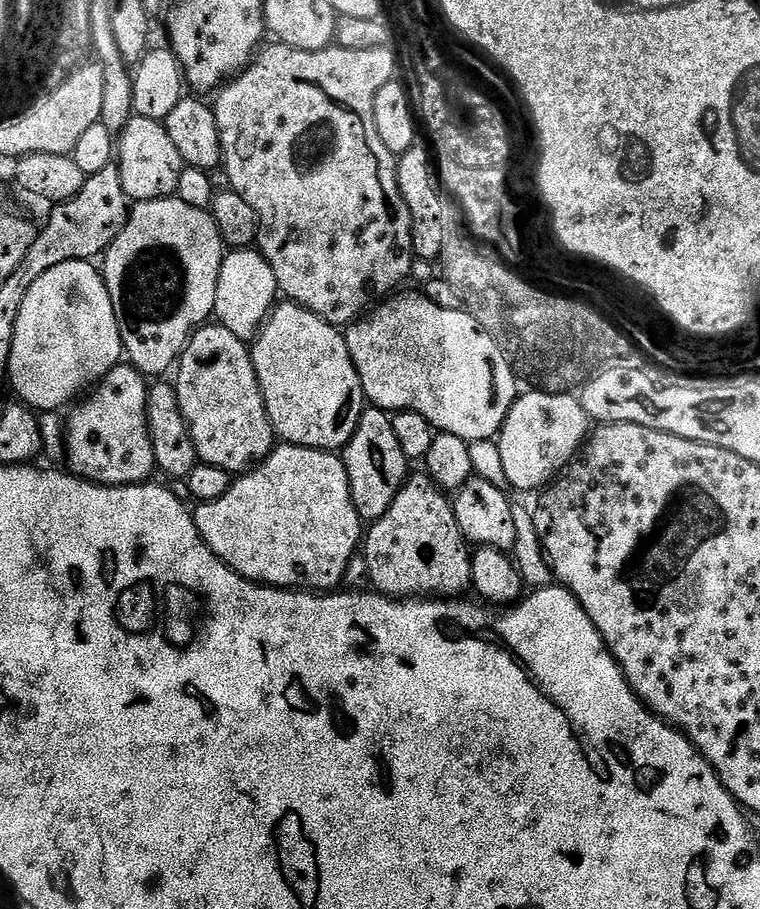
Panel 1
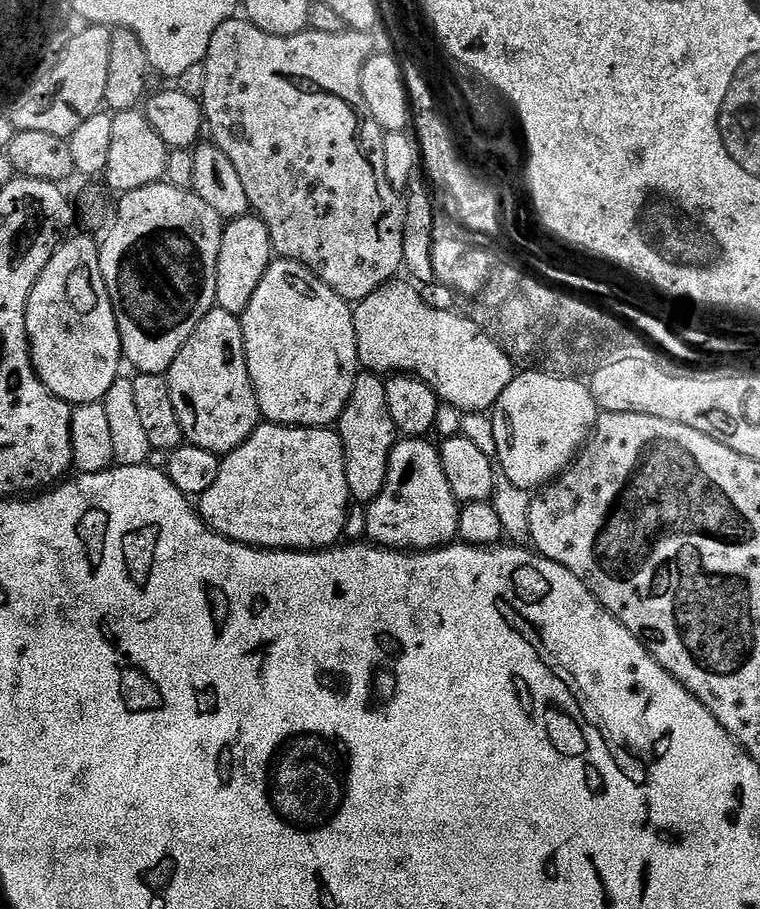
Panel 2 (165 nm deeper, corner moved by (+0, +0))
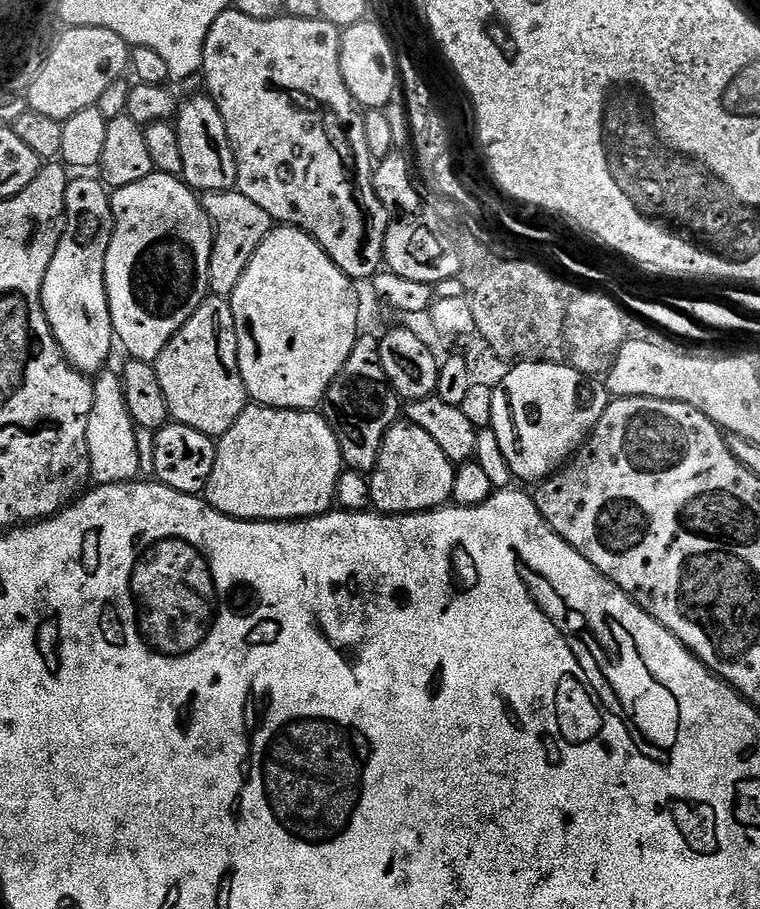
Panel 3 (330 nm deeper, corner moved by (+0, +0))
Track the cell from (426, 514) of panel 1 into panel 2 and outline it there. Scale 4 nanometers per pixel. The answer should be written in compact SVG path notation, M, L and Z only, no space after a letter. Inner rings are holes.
M400 438L392 445L382 494L366 508L366 536L373 545L398 552L431 552L457 539L461 505L446 482L439 447L430 441Z

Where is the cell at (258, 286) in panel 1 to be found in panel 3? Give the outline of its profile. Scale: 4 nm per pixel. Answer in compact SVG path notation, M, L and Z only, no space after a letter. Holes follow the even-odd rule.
M239 190L230 192L209 192L202 203L212 220L212 253L210 254L210 274L208 286L213 296L231 297L238 286L242 274L246 274L246 266L250 266L250 258L254 250L268 236L274 227L274 221L258 202L250 202L246 194Z

